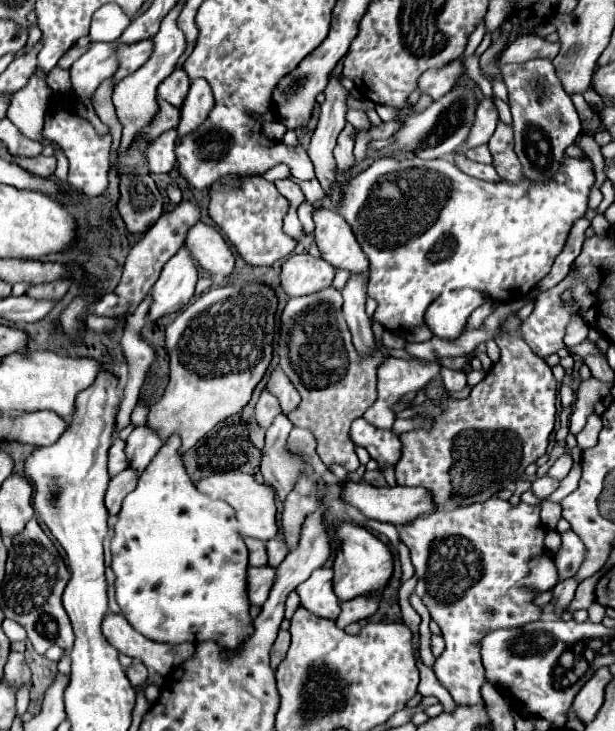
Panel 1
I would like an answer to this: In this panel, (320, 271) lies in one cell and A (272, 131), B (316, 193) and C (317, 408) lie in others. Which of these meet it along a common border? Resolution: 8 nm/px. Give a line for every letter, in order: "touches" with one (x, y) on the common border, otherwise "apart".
A: apart
B: apart
C: touches (311, 293)

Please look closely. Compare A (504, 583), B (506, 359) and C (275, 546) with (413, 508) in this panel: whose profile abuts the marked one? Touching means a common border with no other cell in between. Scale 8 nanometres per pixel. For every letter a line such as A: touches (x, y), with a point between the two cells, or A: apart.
A: touches (416, 518)
B: touches (423, 488)
C: apart

